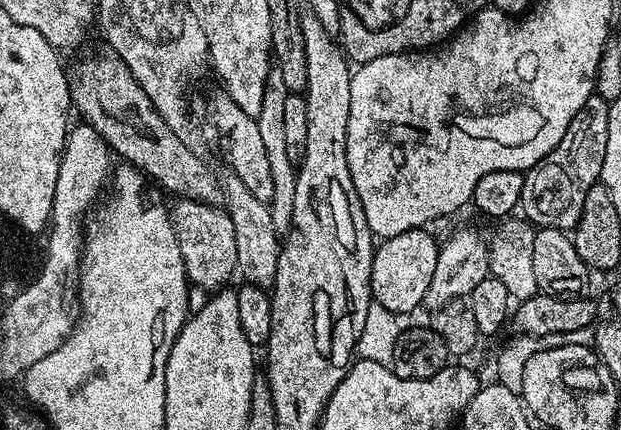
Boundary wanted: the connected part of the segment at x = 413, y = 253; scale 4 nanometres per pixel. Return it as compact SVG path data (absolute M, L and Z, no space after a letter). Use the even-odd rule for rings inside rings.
M426 228L409 230L377 243L372 260L370 296L373 301L388 308L388 312L405 316L425 303L428 284L432 284L432 275L436 273L440 245L439 239L434 239L430 232Z

